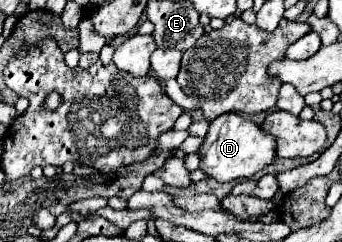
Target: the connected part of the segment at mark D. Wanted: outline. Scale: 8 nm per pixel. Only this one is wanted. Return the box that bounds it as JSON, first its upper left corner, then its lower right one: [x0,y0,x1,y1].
[198,114,274,182]

